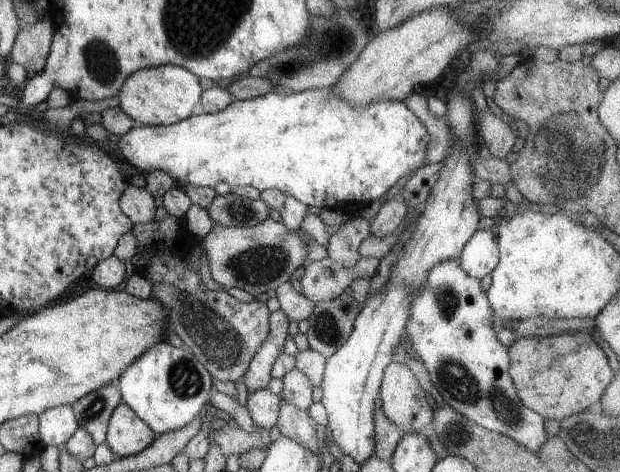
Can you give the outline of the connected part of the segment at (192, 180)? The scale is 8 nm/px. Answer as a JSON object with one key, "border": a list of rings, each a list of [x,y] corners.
{"border":[[[320,87],[320,89],[306,89],[306,91],[298,91],[289,94],[285,93],[266,93],[261,97],[248,100],[235,100],[222,111],[214,114],[203,114],[196,112],[195,115],[178,121],[178,123],[168,126],[141,126],[137,125],[134,129],[130,129],[118,139],[118,149],[120,155],[134,165],[136,169],[140,169],[144,175],[150,171],[162,171],[166,175],[170,175],[177,185],[194,185],[194,187],[216,188],[218,183],[230,184],[232,190],[241,186],[251,186],[258,191],[263,192],[267,189],[276,189],[286,197],[291,196],[293,199],[304,203],[306,206],[322,209],[361,209],[368,207],[372,202],[380,199],[404,176],[416,173],[420,167],[424,167],[426,163],[426,147],[430,143],[430,135],[428,129],[422,125],[420,119],[412,113],[405,105],[405,101],[390,101],[390,99],[378,99],[378,101],[370,101],[366,107],[352,107],[344,97],[340,97],[336,91],[332,91],[330,87]]]}

